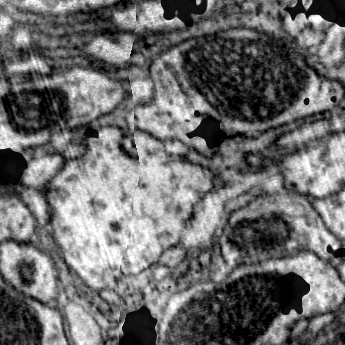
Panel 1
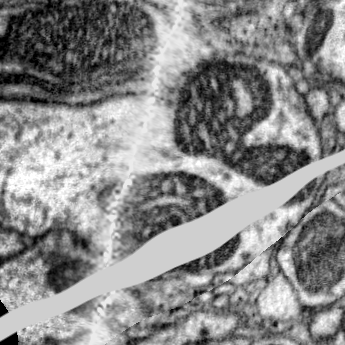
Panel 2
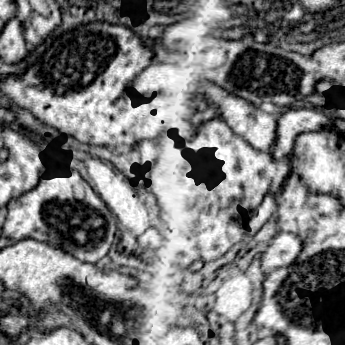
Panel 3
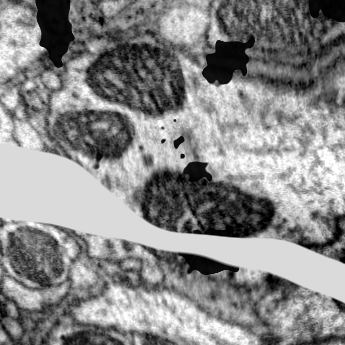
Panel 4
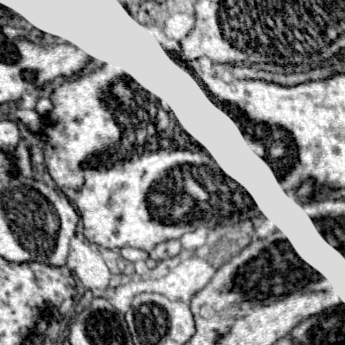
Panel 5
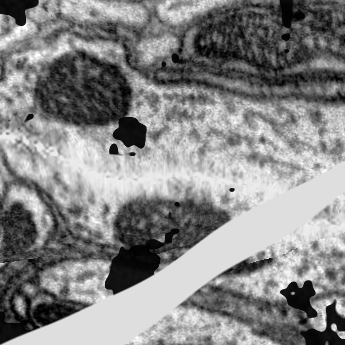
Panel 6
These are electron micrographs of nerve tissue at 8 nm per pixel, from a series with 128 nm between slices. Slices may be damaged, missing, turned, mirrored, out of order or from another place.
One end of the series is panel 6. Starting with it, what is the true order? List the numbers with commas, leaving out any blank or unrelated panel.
6, 4, 2, 5, 1, 3

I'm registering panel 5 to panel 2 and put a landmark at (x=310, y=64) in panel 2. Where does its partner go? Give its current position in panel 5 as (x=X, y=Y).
(x=27, y=86)

